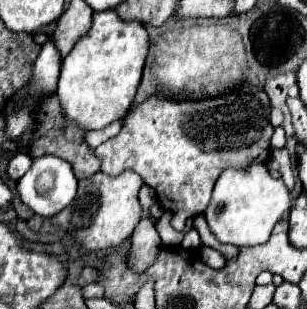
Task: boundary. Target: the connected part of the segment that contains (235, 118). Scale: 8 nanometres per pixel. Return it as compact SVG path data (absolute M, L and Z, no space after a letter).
M242 84L214 98L204 100L172 100L164 94L154 94L148 100L136 104L122 122L118 136L106 140L96 148L102 158L102 172L118 176L122 170L134 170L140 174L144 184L156 192L158 204L172 212L172 226L184 230L186 220L202 214L210 202L210 194L218 174L224 168L244 168L252 162L266 162L270 156L270 138L274 128L270 124L270 102L260 86Z

